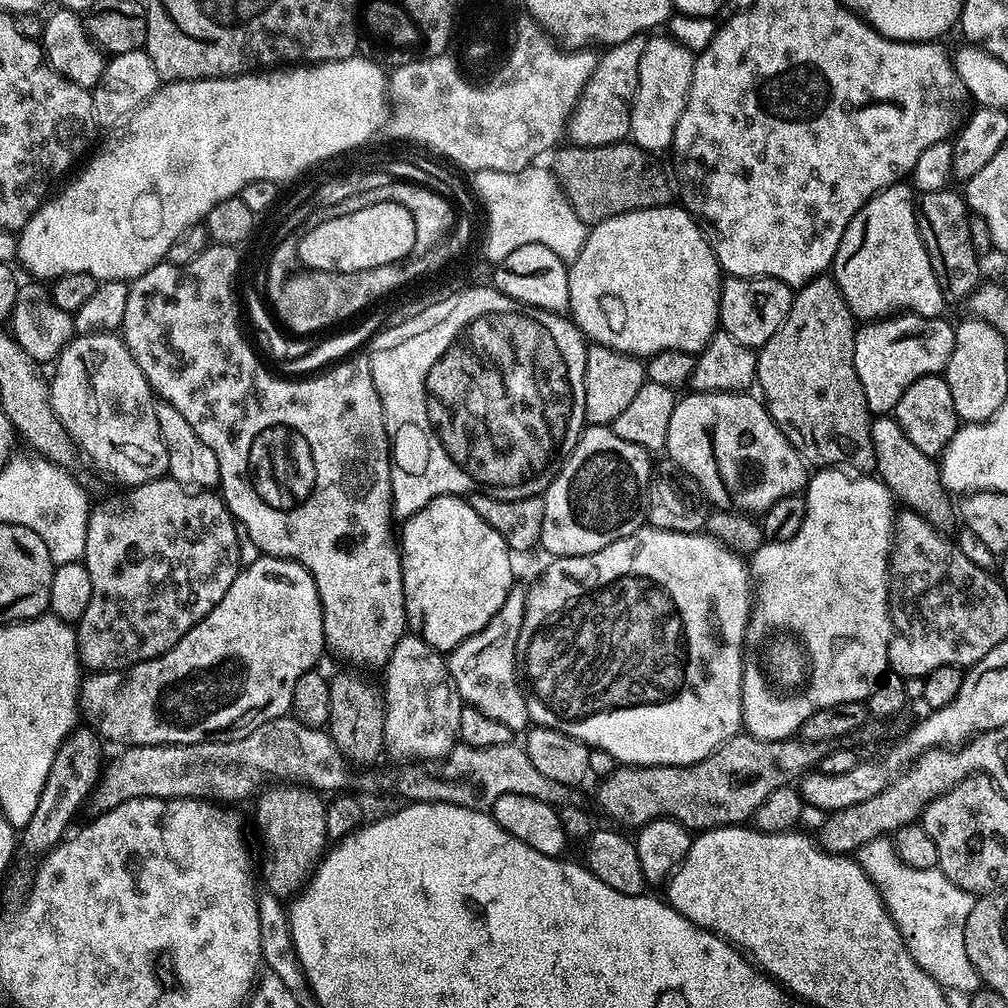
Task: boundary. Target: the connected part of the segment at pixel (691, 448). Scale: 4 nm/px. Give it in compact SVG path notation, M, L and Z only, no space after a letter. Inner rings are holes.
M692 392L687 395L681 395L677 399L674 406L674 415L670 417L670 434L666 434L666 442L668 443L666 456L671 463L678 465L687 476L695 478L700 491L717 509L735 510L745 514L763 514L768 511L770 506L774 506L774 502L778 502L778 498L794 496L803 493L807 489L810 472L806 467L804 457L797 452L796 447L786 438L786 434L782 434L780 427L770 418L768 409L764 407L763 403L755 395L752 397L752 394L741 394L739 392Z

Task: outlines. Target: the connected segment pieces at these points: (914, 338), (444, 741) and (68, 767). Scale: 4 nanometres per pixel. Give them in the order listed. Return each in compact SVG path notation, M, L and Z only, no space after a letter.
M896 314L891 318L881 318L868 322L857 331L854 342L854 370L858 370L858 382L862 382L862 394L866 394L866 406L872 414L895 413L898 398L906 394L914 382L923 376L935 376L943 373L950 362L950 354L954 350L955 327L947 324L944 318L930 316L914 316Z
M405 634L394 646L394 654L383 669L385 688L384 702L384 752L401 756L405 762L427 762L440 760L448 755L458 743L458 718L462 701L454 686L454 678L448 669L447 659L424 641L419 634Z
M88 726L73 728L62 746L58 746L58 754L54 754L54 763L50 765L50 774L46 774L46 786L42 786L42 798L38 798L34 818L30 818L18 840L19 847L22 852L24 848L26 855L43 857L45 852L49 852L65 839L66 833L73 827L71 824L76 811L85 807L92 789L100 779L102 761L105 759L103 746L105 747L101 737Z

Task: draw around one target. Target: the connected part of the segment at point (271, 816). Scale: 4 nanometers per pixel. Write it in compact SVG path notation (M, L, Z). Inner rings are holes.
M268 786L259 793L255 801L256 818L264 824L264 838L269 852L264 876L268 879L267 891L271 895L295 897L311 881L324 859L330 839L326 826L326 804L320 800L323 800L321 793L307 786Z

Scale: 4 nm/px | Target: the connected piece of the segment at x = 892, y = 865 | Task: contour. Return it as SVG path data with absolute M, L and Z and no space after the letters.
M891 839L871 840L854 853L860 868L874 882L886 910L902 934L908 953L945 990L971 994L982 981L966 954L966 918L974 903L973 893L962 890L939 867L915 869L905 864Z

